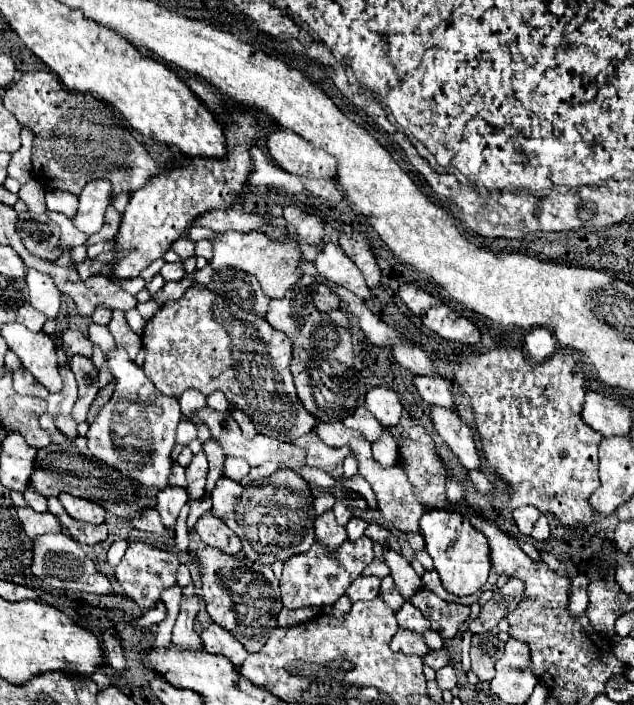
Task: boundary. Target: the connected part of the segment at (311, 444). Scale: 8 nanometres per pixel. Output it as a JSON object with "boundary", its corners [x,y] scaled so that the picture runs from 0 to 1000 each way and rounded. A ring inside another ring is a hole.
{"boundary":[[[484,614],[459,628],[472,631],[475,637],[484,640],[484,660],[487,662],[500,662],[516,671],[525,671],[544,654],[544,648],[552,645],[550,634],[543,633],[538,637],[516,634],[497,614]]]}

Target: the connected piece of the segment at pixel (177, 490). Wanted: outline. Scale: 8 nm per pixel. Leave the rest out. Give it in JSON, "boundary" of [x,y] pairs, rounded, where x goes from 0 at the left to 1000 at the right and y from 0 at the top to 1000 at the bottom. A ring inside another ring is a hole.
{"boundary":[[[263,691],[251,699],[251,711],[248,711],[248,725],[254,730],[254,739],[257,739],[257,748],[260,750],[276,750],[276,742],[279,742],[279,733],[282,733],[282,725],[285,719],[292,716],[295,711],[295,699],[289,691]]]}

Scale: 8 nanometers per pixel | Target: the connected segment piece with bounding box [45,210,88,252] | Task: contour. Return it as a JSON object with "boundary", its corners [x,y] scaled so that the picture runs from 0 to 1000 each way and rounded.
{"boundary":[[[74,298],[71,304],[79,312],[88,315],[101,329],[101,333],[98,333],[95,339],[99,357],[107,357],[109,353],[136,345],[139,335],[121,326],[104,305],[77,298]]]}

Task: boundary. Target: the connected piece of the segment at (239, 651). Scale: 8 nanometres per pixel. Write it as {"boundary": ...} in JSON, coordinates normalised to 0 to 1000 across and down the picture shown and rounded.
{"boundary":[[[330,884],[320,895],[317,895],[317,906],[320,906],[320,921],[326,926],[345,926],[364,935],[368,943],[383,943],[390,923],[383,921],[383,915],[364,904],[364,898],[358,898],[358,892],[352,892],[349,887]]]}

